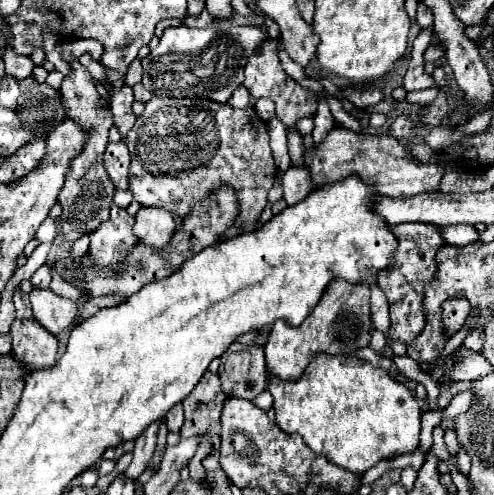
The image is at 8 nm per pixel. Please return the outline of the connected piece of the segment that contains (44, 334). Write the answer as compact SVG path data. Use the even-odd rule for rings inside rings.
M24 319L12 323L12 351L18 361L30 369L42 369L56 363L58 353L58 339L48 333L38 321Z

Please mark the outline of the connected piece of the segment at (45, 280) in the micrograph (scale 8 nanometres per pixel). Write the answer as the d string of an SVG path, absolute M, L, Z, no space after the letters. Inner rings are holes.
M44 263L34 275L32 275L32 285L34 287L48 287L52 281L52 267L48 263Z

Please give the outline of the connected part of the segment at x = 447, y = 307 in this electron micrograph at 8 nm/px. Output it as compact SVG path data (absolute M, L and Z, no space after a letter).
M448 299L444 301L444 309L442 309L442 319L444 319L444 329L448 333L456 333L462 325L464 319L468 317L470 305L466 299Z

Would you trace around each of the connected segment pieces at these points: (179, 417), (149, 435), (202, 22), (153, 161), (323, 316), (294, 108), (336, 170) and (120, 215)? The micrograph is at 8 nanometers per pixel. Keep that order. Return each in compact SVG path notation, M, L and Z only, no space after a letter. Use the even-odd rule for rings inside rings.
M178 403L174 405L168 415L166 415L166 425L168 425L168 431L178 431L184 423L183 406Z
M152 423L148 425L148 429L136 439L136 447L134 447L134 459L130 463L130 467L126 469L126 477L130 479L138 479L140 473L146 469L150 457L152 457L152 451L154 451L154 445L156 445L156 431L158 431L158 423Z
M204 9L198 17L190 17L190 15L186 15L182 23L184 23L186 27L208 27L212 21L214 21L214 19L212 19L212 15Z
M152 97L126 137L132 157L130 191L134 201L144 207L160 207L182 219L196 203L212 199L220 185L230 185L238 197L234 227L252 233L258 229L258 219L276 177L268 143L268 127L254 107L236 109L228 103L198 97Z
M336 279L326 287L318 305L302 321L302 325L292 327L286 321L276 321L272 325L268 341L264 345L266 371L268 375L286 375L288 379L296 381L300 379L300 375L304 375L308 363L318 353L354 355L356 351L368 347L370 337L372 337L372 321L370 321L368 285L350 285L344 279Z
M266 39L266 41L262 41L256 47L256 53L248 59L248 65L244 69L244 75L246 75L244 87L250 91L250 95L254 99L260 99L260 97L272 99L276 103L276 115L282 119L282 123L286 127L290 127L298 119L316 113L316 97L310 91L310 99L308 99L308 91L302 85L298 85L290 75L286 75L286 71L282 69L282 63L280 63L280 55L278 53L280 53L278 39Z
M336 125L328 137L314 149L314 153L306 155L306 165L310 167L312 173L312 181L316 183L316 187L338 181L342 177L348 175L360 175L366 183L374 183L376 185L376 193L386 195L386 197L416 197L420 193L434 193L440 187L442 181L442 167L438 163L422 163L418 159L412 157L410 149L404 147L400 141L396 141L390 135L368 135L368 133L354 133L352 129L346 129L342 125Z
M112 205L110 219L90 235L88 255L94 269L118 269L120 259L126 259L138 243L132 235L132 223L132 215L118 205Z

